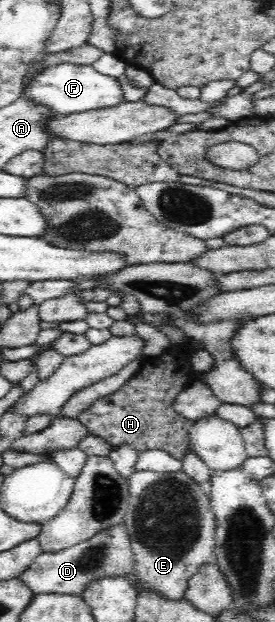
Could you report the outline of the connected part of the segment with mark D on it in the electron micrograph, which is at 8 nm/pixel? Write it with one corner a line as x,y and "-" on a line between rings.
119,523
115,526
103,529
100,533
86,541
67,547
62,551
52,553
42,552
32,565
24,569
22,575
17,579
24,581
24,584
35,593
59,593
60,595
82,595
88,583
100,579
100,577
112,577
112,575
127,577
130,571
135,568
134,550
131,546
131,539
126,524

